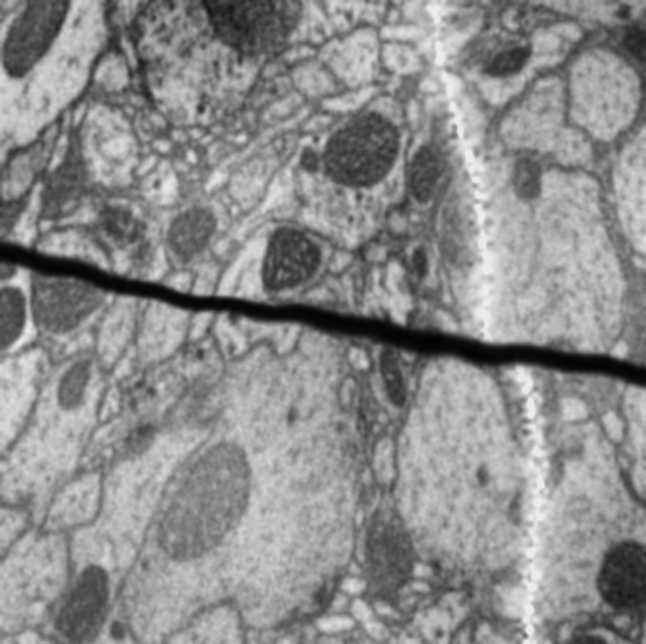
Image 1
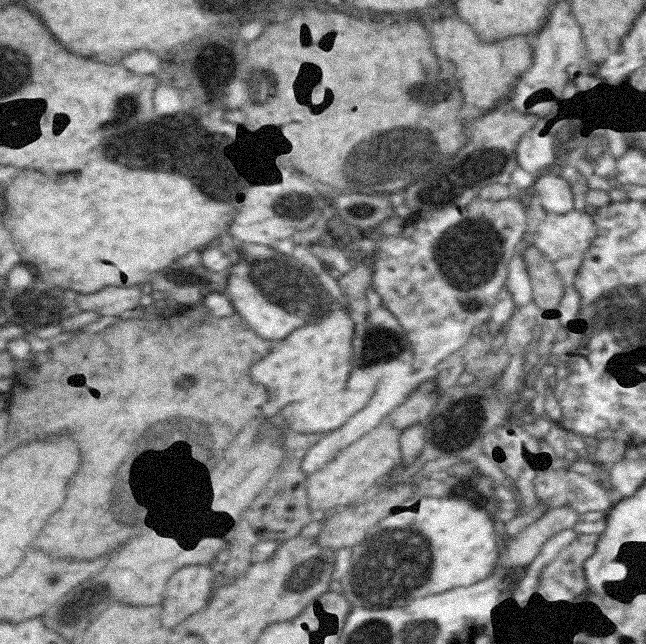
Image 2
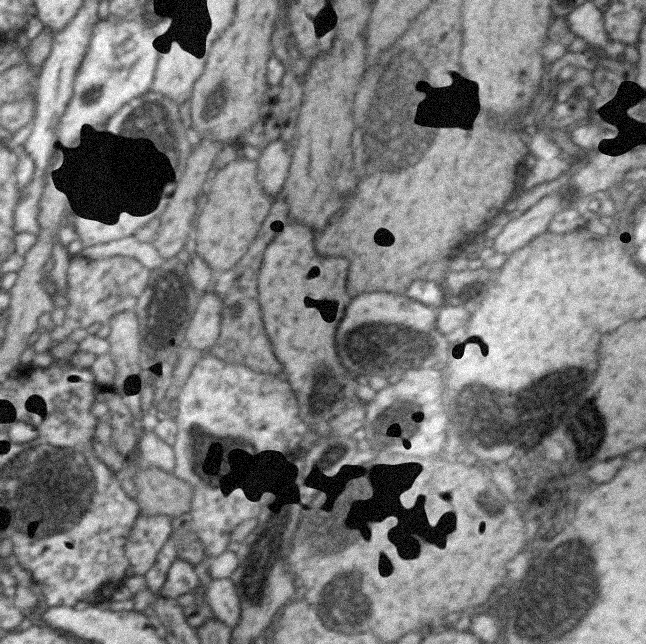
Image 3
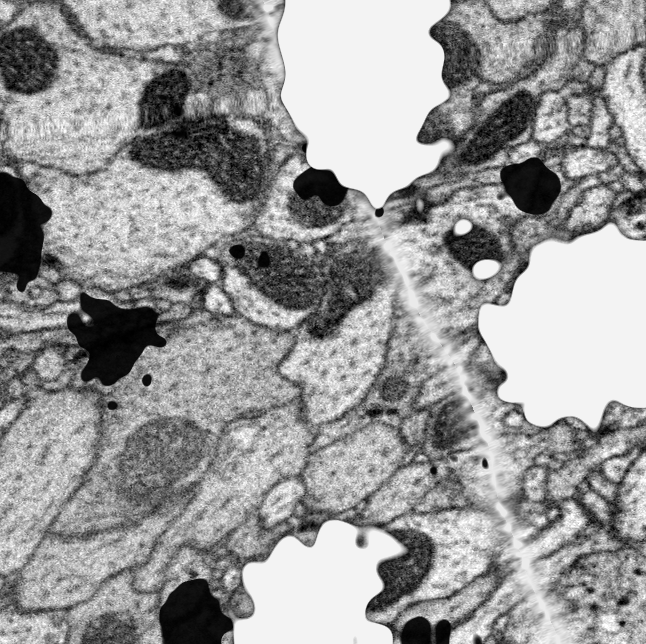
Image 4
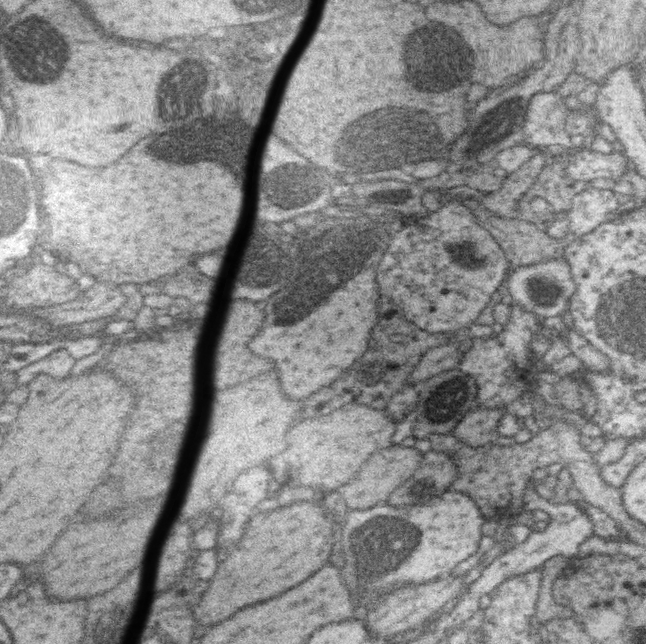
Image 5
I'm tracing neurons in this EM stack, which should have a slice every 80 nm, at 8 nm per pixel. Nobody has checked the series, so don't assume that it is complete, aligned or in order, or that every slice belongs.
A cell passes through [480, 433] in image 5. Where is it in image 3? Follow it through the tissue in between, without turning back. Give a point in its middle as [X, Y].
[124, 339]

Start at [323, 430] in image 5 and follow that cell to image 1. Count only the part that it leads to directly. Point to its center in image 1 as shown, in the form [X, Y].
[164, 331]

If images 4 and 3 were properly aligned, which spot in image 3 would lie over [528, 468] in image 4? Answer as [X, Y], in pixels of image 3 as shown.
[63, 298]

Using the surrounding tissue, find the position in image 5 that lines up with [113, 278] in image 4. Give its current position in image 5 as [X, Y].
[130, 275]

